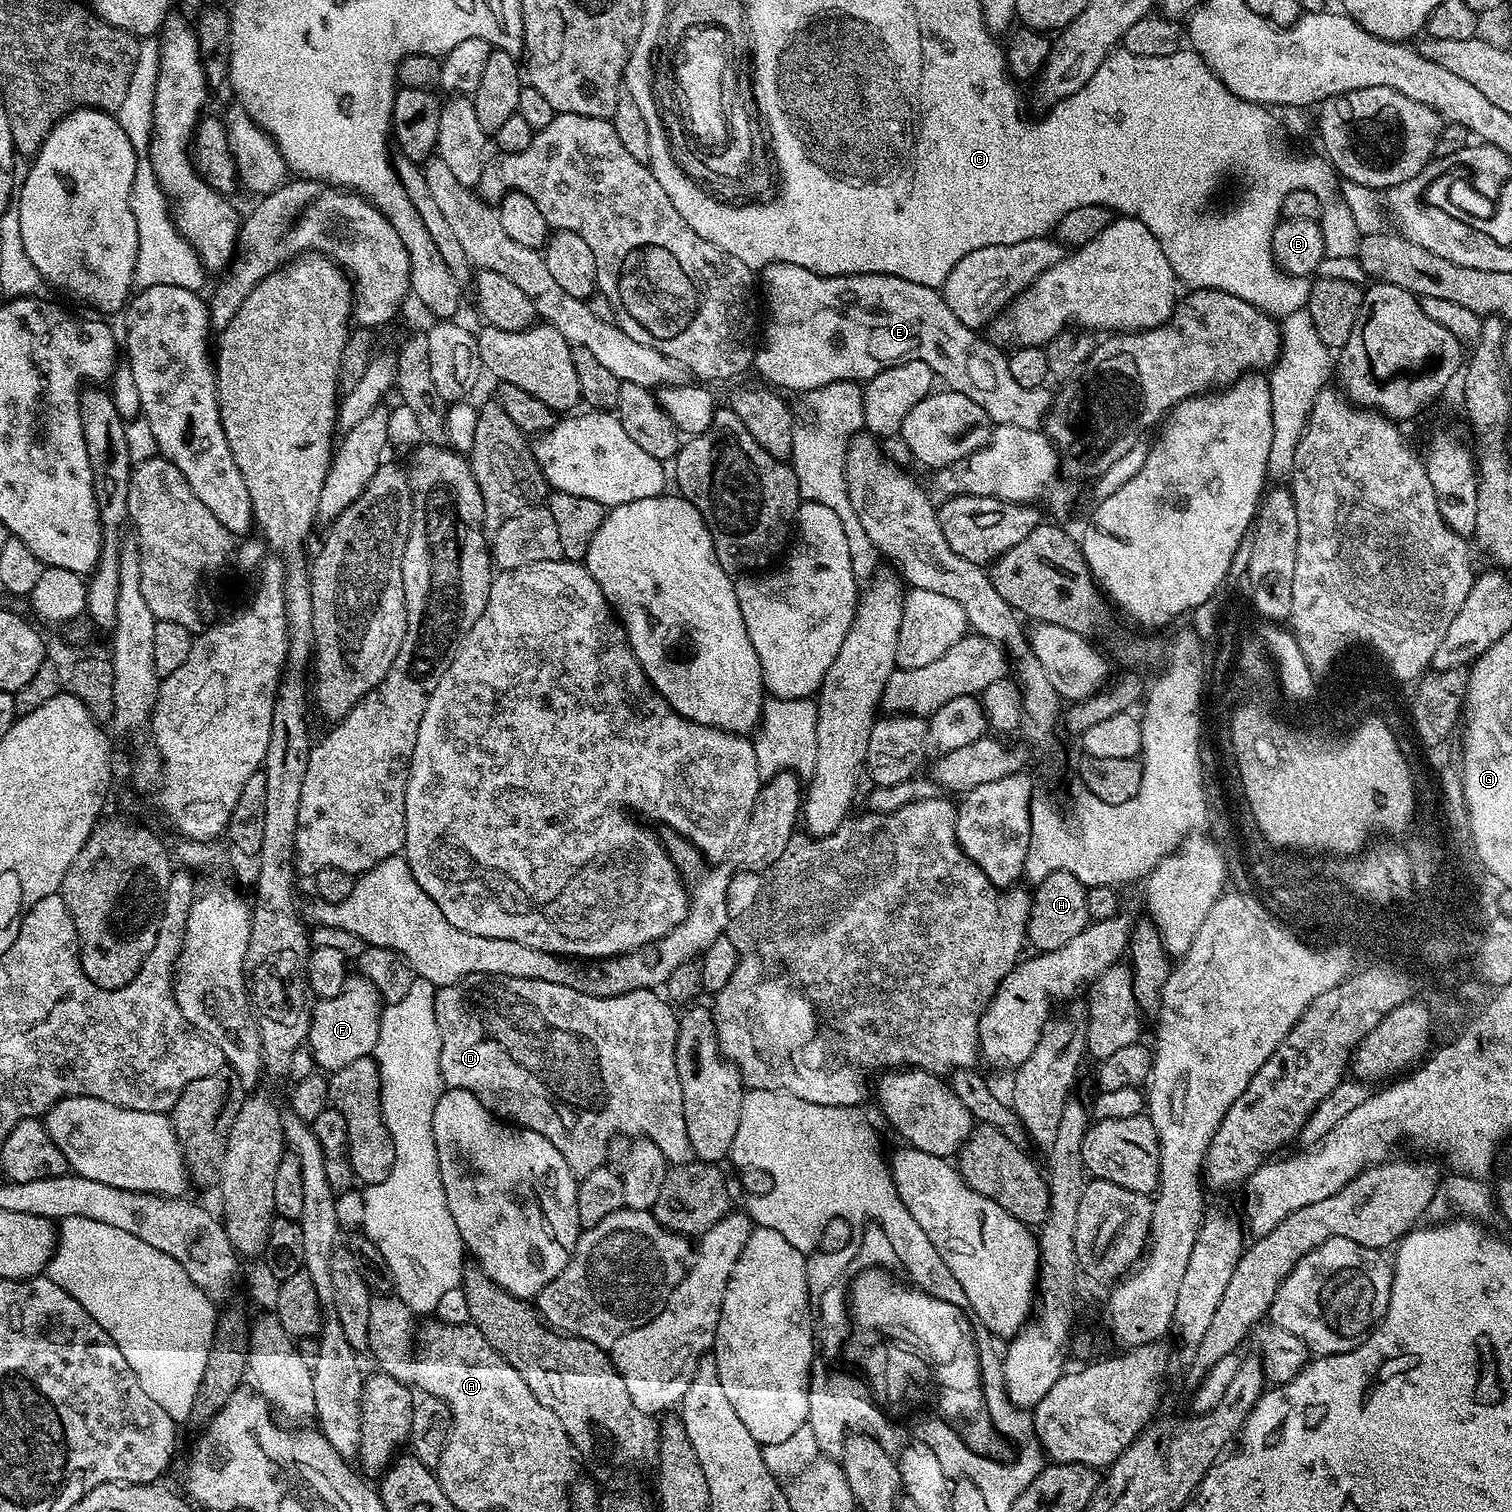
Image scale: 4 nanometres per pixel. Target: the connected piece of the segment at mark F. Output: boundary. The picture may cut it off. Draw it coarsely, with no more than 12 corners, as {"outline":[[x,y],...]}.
{"outline":[[349,975],[317,999],[306,1047],[317,1069],[350,1066],[378,1042],[380,991]]}

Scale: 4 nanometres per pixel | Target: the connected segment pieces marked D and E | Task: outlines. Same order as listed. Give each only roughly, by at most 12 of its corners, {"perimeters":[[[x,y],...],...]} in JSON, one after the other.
{"perimeters":[[[437,987],[448,1088],[573,1176],[693,1159],[659,991]],[[885,272],[759,273],[754,370],[807,394],[917,360],[993,425],[1038,430],[1046,386]]]}

